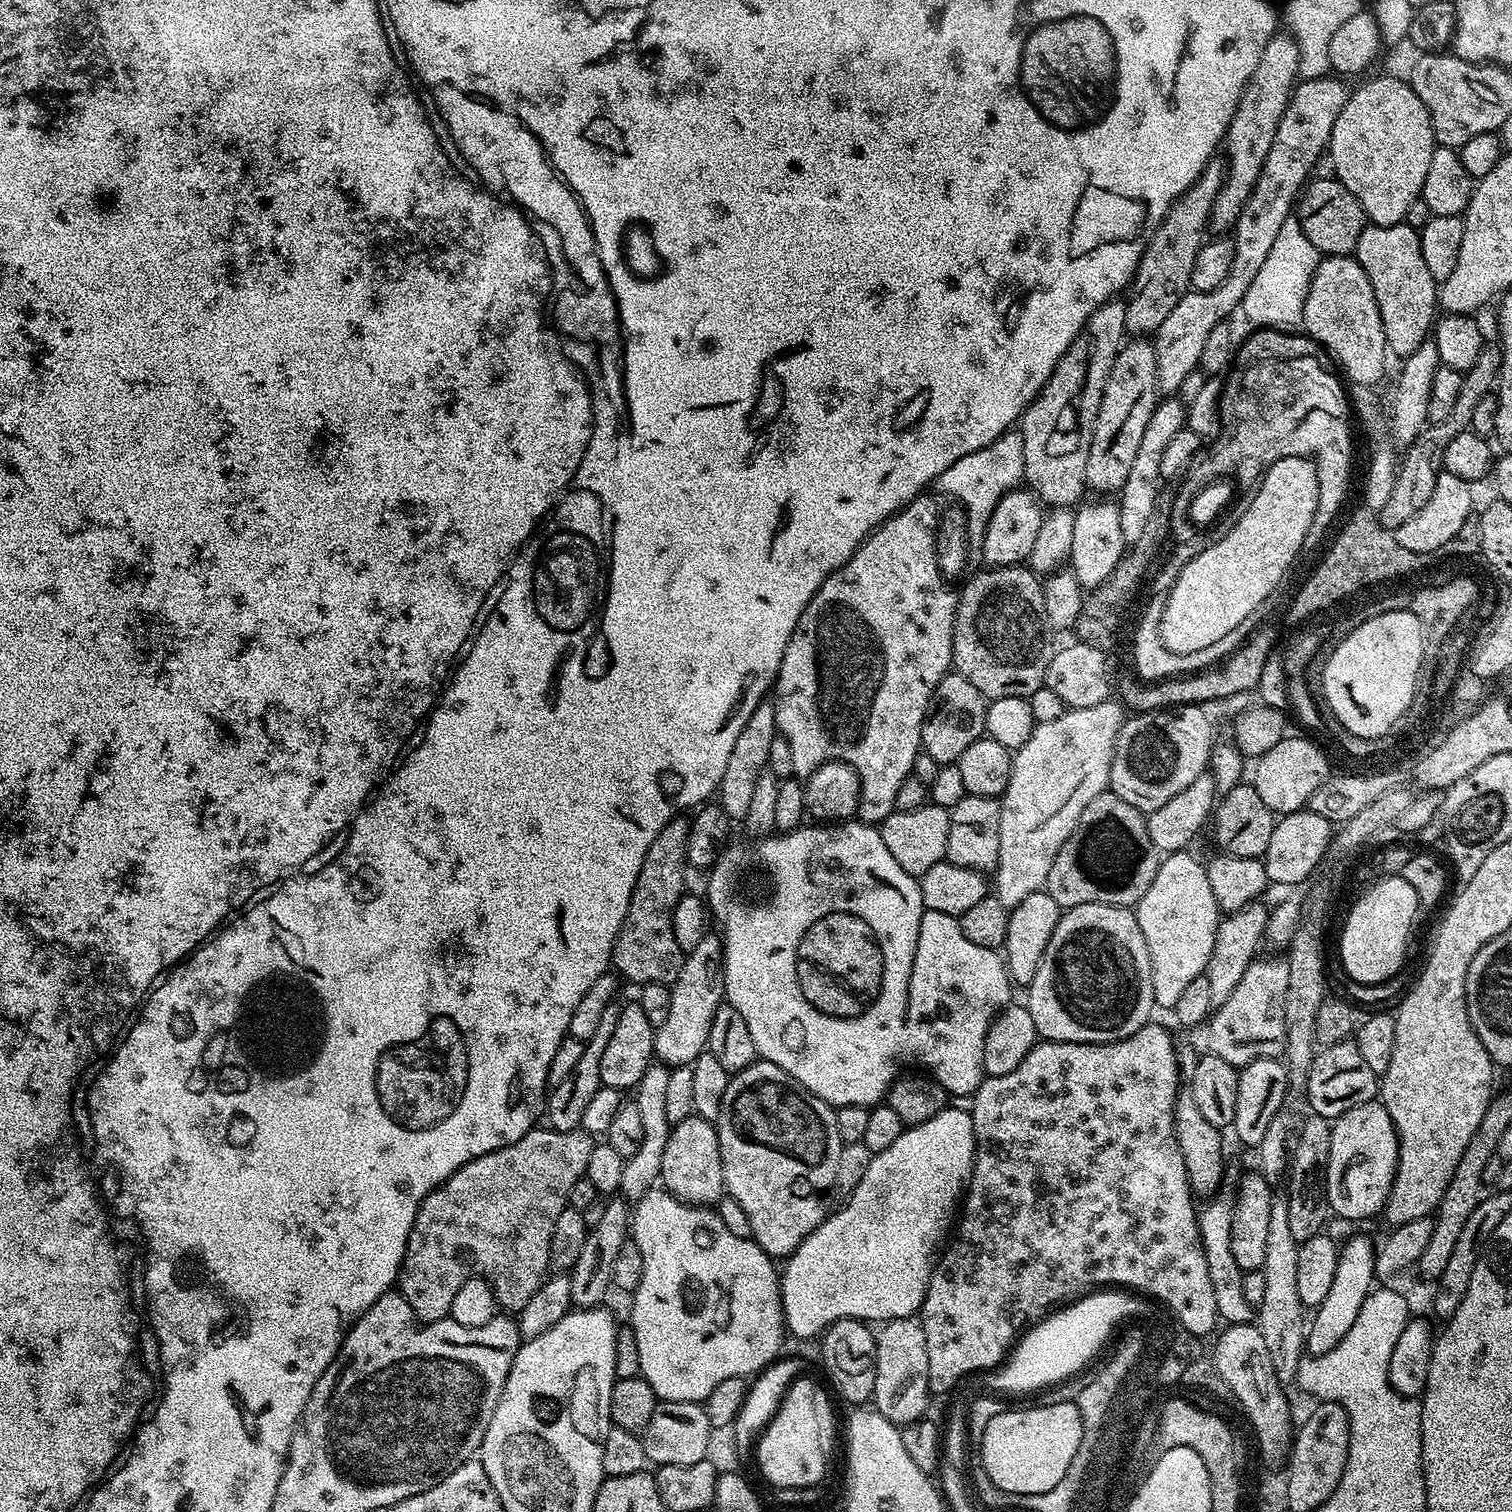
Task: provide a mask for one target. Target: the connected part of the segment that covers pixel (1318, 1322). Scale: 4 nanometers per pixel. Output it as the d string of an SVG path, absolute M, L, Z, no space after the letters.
M1356 1234L1341 1245L1333 1285L1325 1301L1316 1309L1313 1320L1311 1317L1305 1333L1305 1351L1311 1357L1329 1353L1353 1326L1362 1302L1371 1292L1375 1281L1376 1254L1375 1243L1372 1244L1364 1234Z

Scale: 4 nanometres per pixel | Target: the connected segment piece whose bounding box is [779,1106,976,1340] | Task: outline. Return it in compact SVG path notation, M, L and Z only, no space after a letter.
M948 1106L936 1117L924 1122L922 1125L905 1127L904 1132L898 1139L886 1146L886 1150L875 1153L866 1170L864 1177L858 1182L858 1186L852 1189L847 1197L848 1205L831 1213L821 1224L804 1239L798 1250L787 1257L785 1268L782 1268L780 1281L780 1297L784 1303L784 1323L787 1331L792 1332L800 1340L808 1340L811 1336L819 1337L835 1320L863 1320L873 1322L887 1322L889 1320L907 1320L915 1317L924 1305L924 1295L928 1293L928 1283L932 1277L932 1269L938 1263L938 1253L942 1245L949 1239L950 1233L954 1228L954 1217L962 1204L962 1197L966 1192L966 1185L972 1175L972 1160L976 1157L976 1139L972 1129L971 1111Z

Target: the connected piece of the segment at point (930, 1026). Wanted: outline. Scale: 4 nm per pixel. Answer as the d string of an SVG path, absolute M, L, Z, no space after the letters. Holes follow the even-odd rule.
M799 826L790 832L772 834L767 838L757 839L755 841L756 845L754 845L753 848L744 848L741 852L736 848L730 849L729 852L721 851L716 857L715 864L712 865L710 871L707 873L707 876L709 876L706 904L709 909L714 910L714 924L715 927L717 924L717 926L721 928L719 931L722 933L722 943L724 945L724 995L730 1007L734 1010L738 1010L738 1014L742 1014L742 1018L746 1021L746 1026L750 1030L750 1038L754 1038L757 1057L761 1060L774 1062L774 1066L786 1070L786 1074L790 1074L792 1081L803 1088L804 1091L814 1094L818 1098L822 1098L827 1104L831 1104L832 1107L837 1110L842 1108L871 1109L873 1106L879 1105L881 1101L885 1099L886 1093L892 1084L895 1083L901 1075L902 1070L900 1070L900 1064L920 1063L922 1067L929 1068L927 1071L930 1073L930 1076L940 1083L953 1097L971 1097L973 1093L975 1093L976 1087L984 1081L986 1075L984 1071L984 1043L986 1042L988 1027L991 1026L992 1021L1000 1015L1003 1009L1009 1007L1010 1000L1008 1000L1008 995L1014 991L1013 985L1009 981L1008 970L1001 953L990 948L974 946L974 942L970 942L970 938L966 938L966 934L962 934L960 921L957 917L926 911L924 903L922 902L919 883L914 882L914 877L910 874L906 874L902 870L902 866L898 866L894 862L894 854L888 853L886 850L886 842L882 842L879 837L872 836L872 838L868 840L856 840L856 836L852 832L803 832L803 830L804 828ZM768 868L772 868L772 892L766 893L765 896L752 896L752 880L748 875L756 876L757 882L764 884L768 880Z

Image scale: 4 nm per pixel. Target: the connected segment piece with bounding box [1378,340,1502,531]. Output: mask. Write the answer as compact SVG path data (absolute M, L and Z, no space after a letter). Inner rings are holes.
M1492 340L1485 343L1478 356L1478 361L1474 362L1470 371L1463 373L1459 381L1453 409L1449 417L1443 422L1427 425L1415 439L1415 442L1407 445L1406 454L1401 457L1397 469L1394 490L1390 492L1390 497L1386 500L1386 504L1382 506L1382 510L1378 512L1382 528L1392 531L1406 522L1407 519L1412 518L1422 506L1426 506L1426 501L1433 494L1434 485L1440 469L1443 467L1446 447L1450 446L1450 442L1458 434L1471 427L1474 410L1477 409L1478 403L1487 399L1493 393L1499 381L1501 362L1502 352L1499 341ZM1491 390L1492 393L1490 393Z

